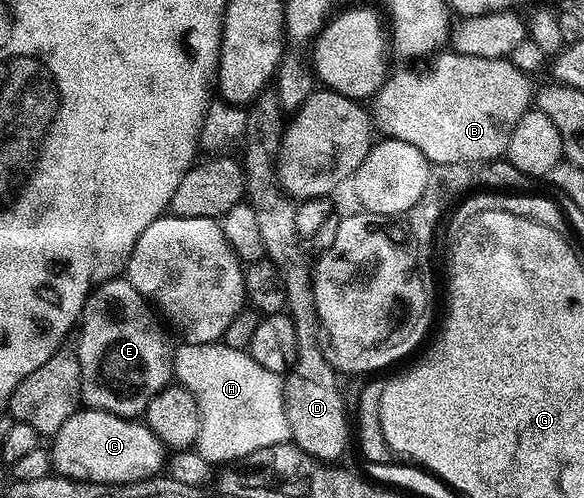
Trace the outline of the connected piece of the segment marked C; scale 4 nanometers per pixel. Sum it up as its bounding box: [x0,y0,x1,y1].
[49,408,164,482]

